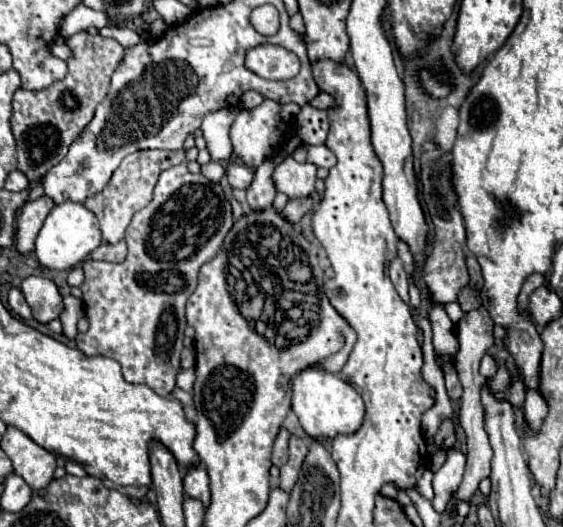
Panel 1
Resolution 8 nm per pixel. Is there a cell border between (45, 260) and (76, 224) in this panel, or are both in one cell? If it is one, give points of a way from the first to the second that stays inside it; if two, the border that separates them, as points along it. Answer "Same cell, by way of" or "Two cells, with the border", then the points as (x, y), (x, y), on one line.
Same cell, by way of (65, 252)

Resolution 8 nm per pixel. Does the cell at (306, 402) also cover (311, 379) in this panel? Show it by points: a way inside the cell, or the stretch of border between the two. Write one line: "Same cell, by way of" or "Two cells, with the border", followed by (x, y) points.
Same cell, by way of (309, 391)

